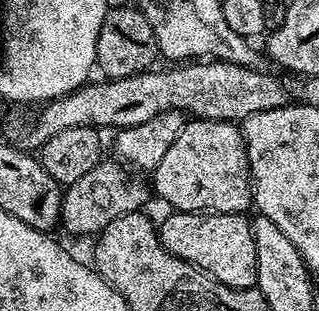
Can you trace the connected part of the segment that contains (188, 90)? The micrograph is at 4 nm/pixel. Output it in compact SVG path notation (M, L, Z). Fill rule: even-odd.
M204 59L199 63L180 63L168 68L172 69L165 73L145 71L135 73L133 77L100 79L97 85L85 83L65 97L47 102L36 121L29 123L19 144L25 150L36 151L46 139L58 135L58 131L66 131L66 127L105 125L111 131L119 131L146 123L146 119L154 119L154 115L169 111L179 111L202 121L243 123L258 111L277 109L290 101L283 83L268 73L259 73L256 67Z

